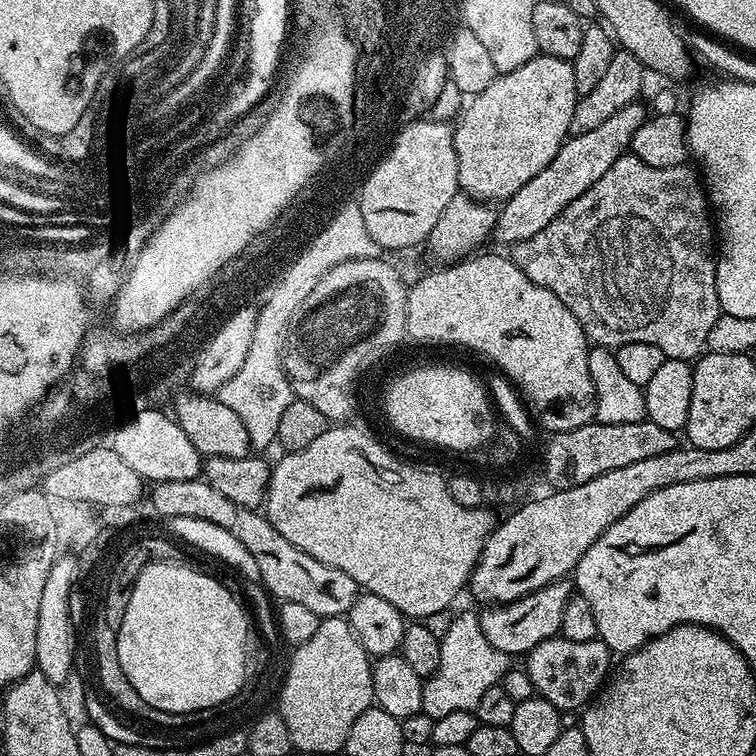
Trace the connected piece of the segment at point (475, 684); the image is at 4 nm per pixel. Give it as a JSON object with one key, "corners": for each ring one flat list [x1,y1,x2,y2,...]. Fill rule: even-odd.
{"corners":[[474,611,455,615,450,629,440,641,439,666,423,686,422,708,432,720,455,710,475,711,479,699,490,686,499,683,511,667,511,659,495,650,482,633,479,615]]}

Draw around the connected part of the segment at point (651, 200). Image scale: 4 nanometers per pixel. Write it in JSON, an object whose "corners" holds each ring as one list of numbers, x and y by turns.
{"corners":[[619,156,614,166,610,166,610,170,606,170,606,174,602,174,602,178,598,178,598,182,594,182,594,186,590,186,586,194,578,194,578,198,574,198,574,202,570,202,570,206,566,206,566,210,562,210,562,214,558,214,558,218,554,218,554,222,546,226,546,230,538,230,534,238,526,238,526,242,511,245,510,259,518,266,518,270,522,270,522,274,526,274,530,282,546,286,546,290,550,290,550,294,554,294,558,302,562,302,562,306,566,306,566,310,570,310,570,314,578,318,582,330,593,345,615,350,626,342,650,342,650,346,658,346,658,350,662,350,667,359,689,362,695,361,705,351,707,335,718,322,722,309,716,285,714,224,710,219,710,205,701,177,695,176,688,167,687,163,665,168,646,166,646,162,642,162,642,158,637,156]]}

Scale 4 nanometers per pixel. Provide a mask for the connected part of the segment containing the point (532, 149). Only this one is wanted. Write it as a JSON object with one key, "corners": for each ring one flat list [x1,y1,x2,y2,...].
{"corners":[[538,54,530,58,526,66,518,66,518,70,499,73,482,94,467,101,455,121,452,145,458,158,459,191,481,202,503,202,518,194,534,174,550,166,554,154,564,145,577,99,574,70,571,63,562,58]]}

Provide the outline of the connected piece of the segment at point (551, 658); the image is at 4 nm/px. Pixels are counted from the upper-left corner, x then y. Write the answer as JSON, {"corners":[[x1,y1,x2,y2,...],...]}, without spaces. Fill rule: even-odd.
{"corners":[[557,634,546,642,538,642,534,650,526,653,527,660,526,671,538,695,559,708,561,713,568,714,575,708,583,709,601,691,613,667,614,654,599,638,590,642,570,642,570,638]]}

